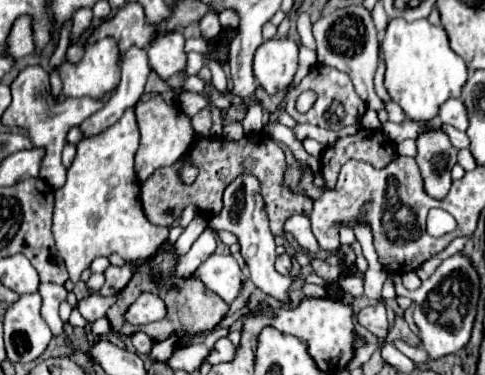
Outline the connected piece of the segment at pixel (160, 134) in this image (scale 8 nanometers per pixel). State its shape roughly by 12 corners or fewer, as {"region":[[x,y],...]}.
{"region":[[138,102],[138,180],[170,166],[196,138],[178,102]]}

